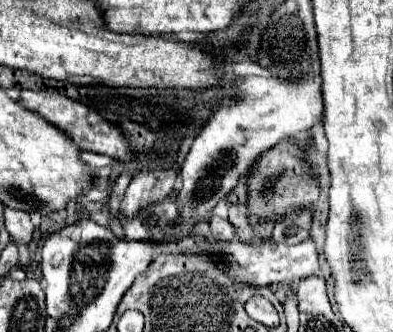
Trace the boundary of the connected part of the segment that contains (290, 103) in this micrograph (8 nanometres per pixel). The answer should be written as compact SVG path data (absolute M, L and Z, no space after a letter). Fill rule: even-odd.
M319 74L305 76L299 82L243 76L233 82L233 94L225 96L207 120L203 130L191 142L191 148L181 166L181 190L177 192L179 224L165 226L167 244L175 244L203 220L219 200L223 200L237 182L247 174L251 164L279 140L299 136L313 128L323 118L321 78ZM189 204L189 210L187 210Z

